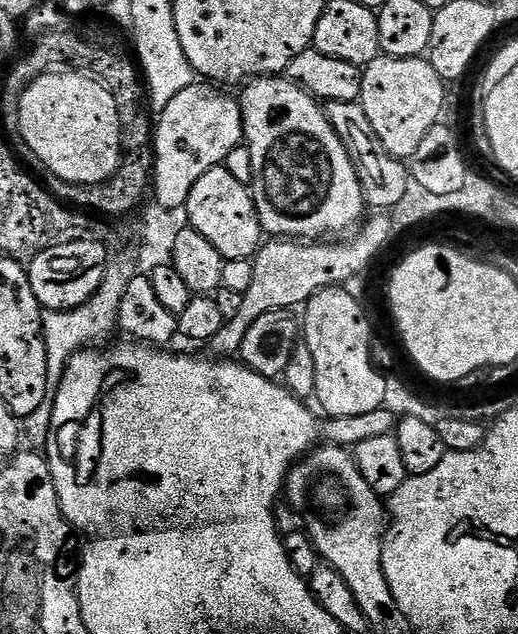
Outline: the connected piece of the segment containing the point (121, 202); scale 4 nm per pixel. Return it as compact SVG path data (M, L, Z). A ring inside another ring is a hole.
M127 137L123 140L123 156L119 162L117 173L107 182L98 183L92 187L82 187L80 183L70 183L50 173L44 174L45 177L42 176L41 182L47 188L47 192L64 205L70 205L75 209L86 209L99 217L127 217L137 212L135 210L142 205L146 195L148 198L154 174L154 142L150 138L131 139L131 137Z

